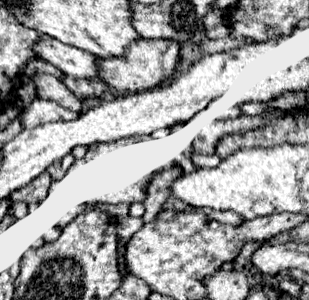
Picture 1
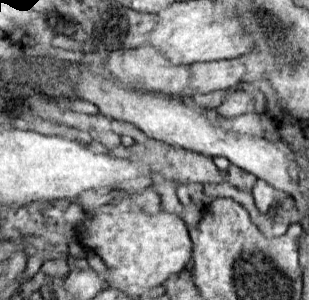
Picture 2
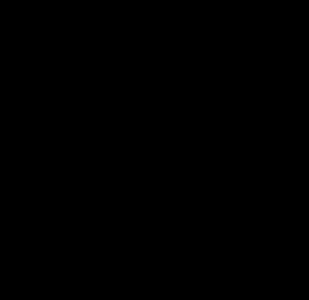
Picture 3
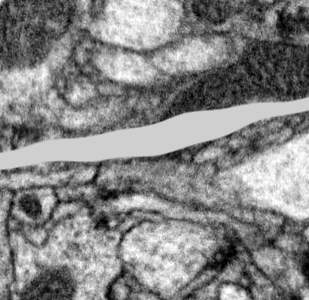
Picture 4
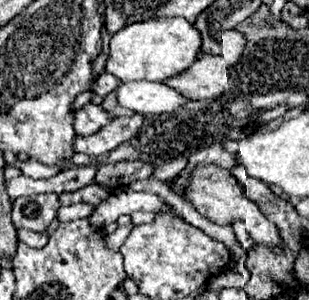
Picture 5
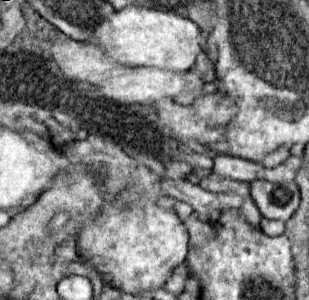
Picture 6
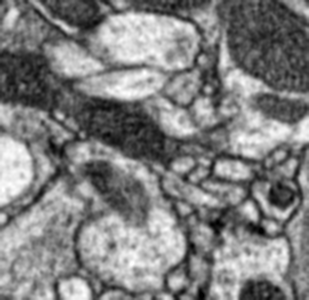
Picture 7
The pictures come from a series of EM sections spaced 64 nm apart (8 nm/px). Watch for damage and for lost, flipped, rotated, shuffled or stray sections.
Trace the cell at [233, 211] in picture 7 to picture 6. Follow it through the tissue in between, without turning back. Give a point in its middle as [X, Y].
[248, 210]

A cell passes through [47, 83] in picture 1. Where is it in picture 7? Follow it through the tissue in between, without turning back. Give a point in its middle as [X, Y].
[202, 112]

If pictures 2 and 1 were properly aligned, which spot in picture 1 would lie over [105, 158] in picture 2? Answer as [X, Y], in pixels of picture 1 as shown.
[213, 173]

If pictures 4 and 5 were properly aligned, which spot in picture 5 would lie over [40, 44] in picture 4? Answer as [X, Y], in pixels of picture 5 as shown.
[46, 76]

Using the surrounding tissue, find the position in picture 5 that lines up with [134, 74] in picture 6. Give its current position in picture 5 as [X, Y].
[176, 86]

